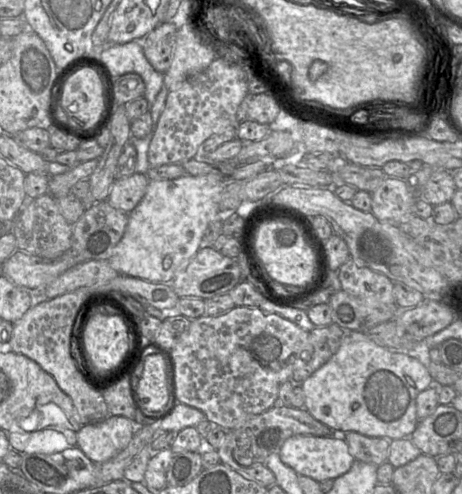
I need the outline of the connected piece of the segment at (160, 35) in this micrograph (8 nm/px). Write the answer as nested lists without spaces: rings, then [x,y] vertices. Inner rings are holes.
[[[161,22],[140,40],[145,57],[156,71],[165,74],[169,69],[176,38],[176,26],[172,22]]]

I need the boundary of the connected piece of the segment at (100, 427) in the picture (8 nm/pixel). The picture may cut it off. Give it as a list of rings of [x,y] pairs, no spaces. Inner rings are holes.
[[[109,416],[99,422],[82,425],[76,432],[77,447],[94,463],[116,456],[138,431],[138,423],[124,416]]]

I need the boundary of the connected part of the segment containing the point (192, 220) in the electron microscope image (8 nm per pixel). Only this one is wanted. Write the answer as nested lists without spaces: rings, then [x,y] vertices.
[[[185,174],[172,180],[149,180],[146,193],[128,213],[124,235],[108,259],[119,275],[155,283],[171,283],[201,247],[204,232],[220,211],[220,198],[229,183],[218,175]]]

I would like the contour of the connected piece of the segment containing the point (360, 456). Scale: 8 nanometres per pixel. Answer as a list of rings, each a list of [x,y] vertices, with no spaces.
[[[347,432],[343,436],[349,453],[355,460],[380,466],[387,461],[390,439],[383,437],[368,437],[358,432]]]

